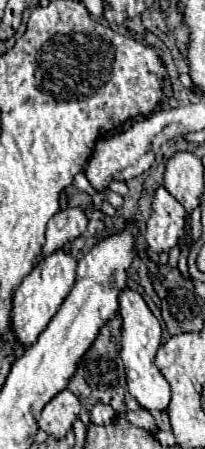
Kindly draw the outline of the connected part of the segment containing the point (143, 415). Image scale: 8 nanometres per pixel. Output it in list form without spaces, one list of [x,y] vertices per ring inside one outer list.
[[[146,409],[136,411],[136,413],[130,413],[130,411],[128,411],[128,413],[124,413],[124,417],[126,417],[128,421],[132,421],[132,423],[136,423],[138,427],[150,431],[150,433],[158,433],[158,425],[156,425],[154,417],[152,417]]]

